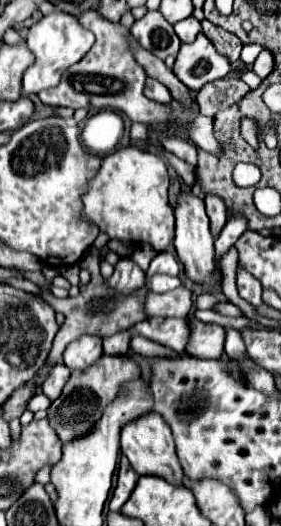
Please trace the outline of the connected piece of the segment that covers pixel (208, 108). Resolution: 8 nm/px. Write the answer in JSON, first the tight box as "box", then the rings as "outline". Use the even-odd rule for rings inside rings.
{"box":[195,79,250,118],"outline":[[[217,79],[204,85],[197,93],[195,101],[200,114],[214,118],[219,110],[230,103],[236,103],[248,91],[250,87],[242,79]]]}

